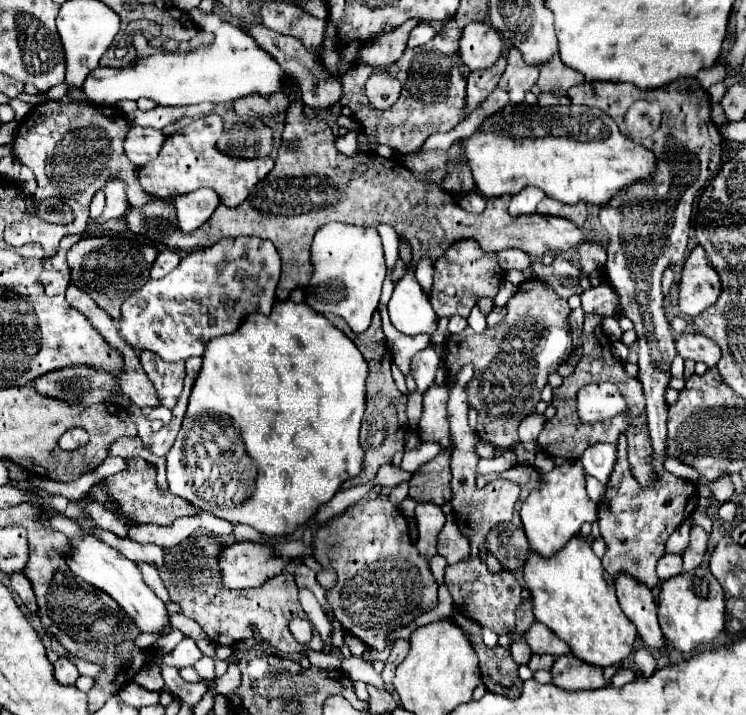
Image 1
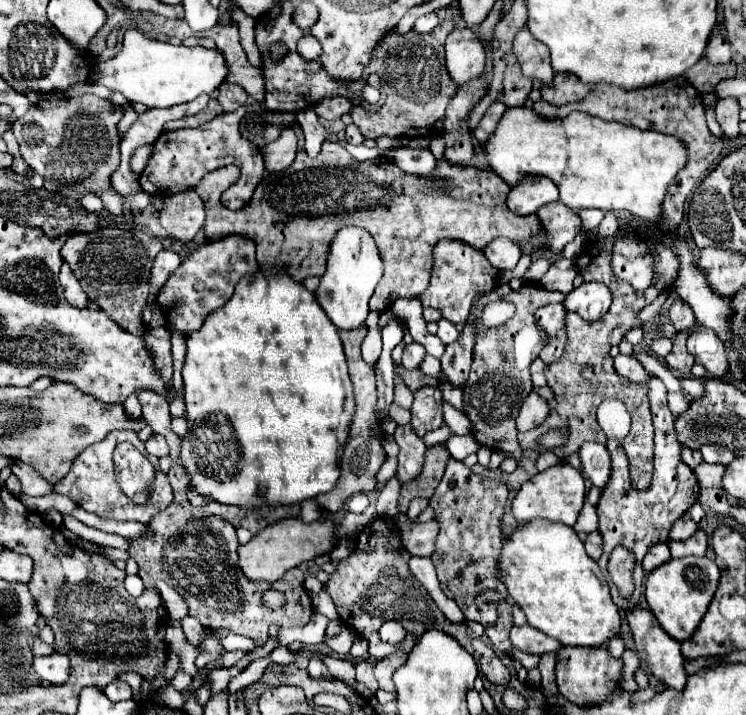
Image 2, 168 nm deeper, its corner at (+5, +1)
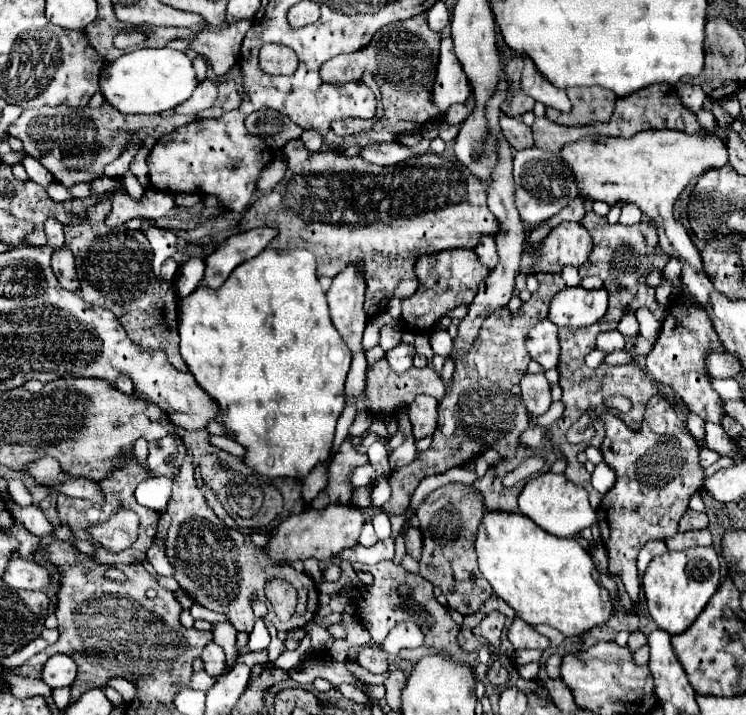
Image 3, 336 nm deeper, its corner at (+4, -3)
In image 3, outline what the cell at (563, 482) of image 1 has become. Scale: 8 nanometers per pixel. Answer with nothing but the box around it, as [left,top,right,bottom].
[518,473,596,537]

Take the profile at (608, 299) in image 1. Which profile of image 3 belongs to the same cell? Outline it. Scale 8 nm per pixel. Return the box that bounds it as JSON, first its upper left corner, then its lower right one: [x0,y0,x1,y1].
[548,287,608,327]

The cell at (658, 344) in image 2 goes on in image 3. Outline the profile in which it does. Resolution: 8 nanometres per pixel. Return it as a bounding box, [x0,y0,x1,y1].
[636,309,660,343]

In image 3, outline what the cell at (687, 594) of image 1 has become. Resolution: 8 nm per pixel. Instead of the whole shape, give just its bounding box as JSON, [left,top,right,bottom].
[642,547,720,635]

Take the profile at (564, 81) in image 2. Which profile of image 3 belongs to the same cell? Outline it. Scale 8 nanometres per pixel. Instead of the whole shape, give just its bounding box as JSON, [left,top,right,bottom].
[546,87,616,125]

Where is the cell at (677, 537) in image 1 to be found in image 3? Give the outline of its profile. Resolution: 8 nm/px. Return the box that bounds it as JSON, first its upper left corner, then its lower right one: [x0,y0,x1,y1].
[680,509,708,533]

